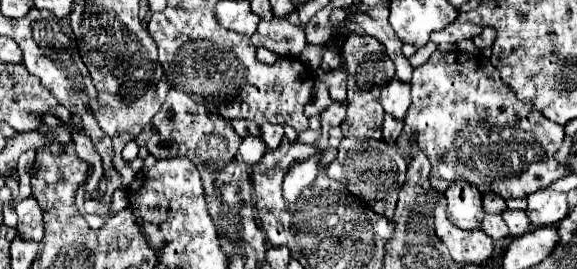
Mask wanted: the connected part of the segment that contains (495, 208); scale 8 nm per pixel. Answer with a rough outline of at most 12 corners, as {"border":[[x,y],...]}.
{"border":[[484,194],[486,214],[502,214],[506,200],[498,194]]}

